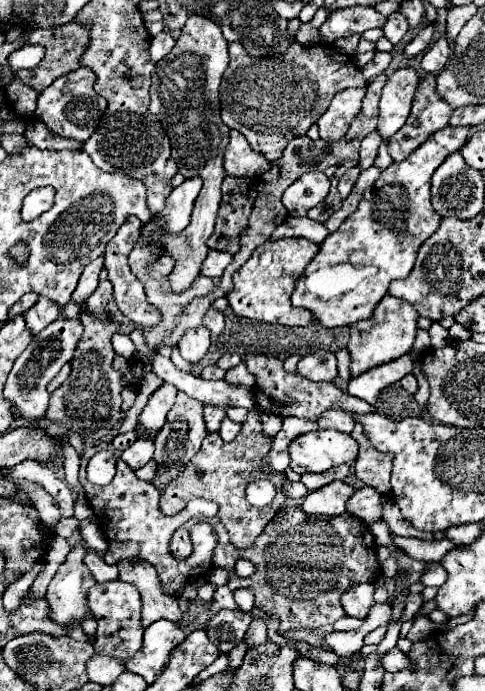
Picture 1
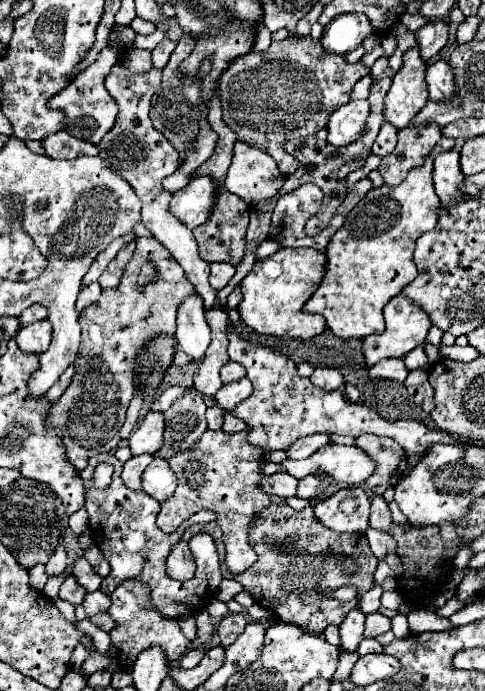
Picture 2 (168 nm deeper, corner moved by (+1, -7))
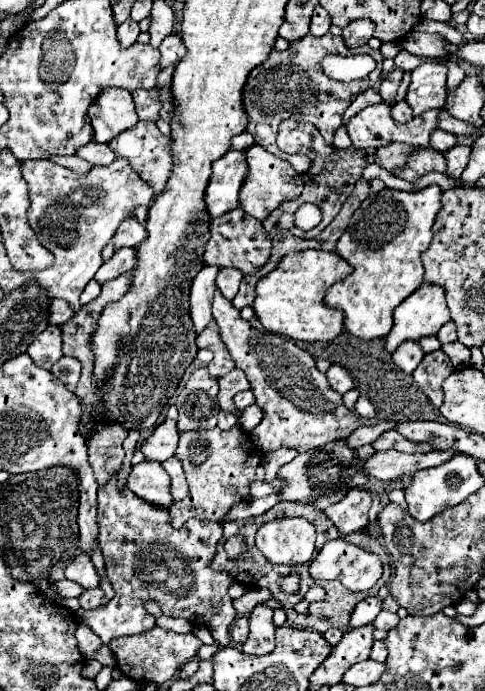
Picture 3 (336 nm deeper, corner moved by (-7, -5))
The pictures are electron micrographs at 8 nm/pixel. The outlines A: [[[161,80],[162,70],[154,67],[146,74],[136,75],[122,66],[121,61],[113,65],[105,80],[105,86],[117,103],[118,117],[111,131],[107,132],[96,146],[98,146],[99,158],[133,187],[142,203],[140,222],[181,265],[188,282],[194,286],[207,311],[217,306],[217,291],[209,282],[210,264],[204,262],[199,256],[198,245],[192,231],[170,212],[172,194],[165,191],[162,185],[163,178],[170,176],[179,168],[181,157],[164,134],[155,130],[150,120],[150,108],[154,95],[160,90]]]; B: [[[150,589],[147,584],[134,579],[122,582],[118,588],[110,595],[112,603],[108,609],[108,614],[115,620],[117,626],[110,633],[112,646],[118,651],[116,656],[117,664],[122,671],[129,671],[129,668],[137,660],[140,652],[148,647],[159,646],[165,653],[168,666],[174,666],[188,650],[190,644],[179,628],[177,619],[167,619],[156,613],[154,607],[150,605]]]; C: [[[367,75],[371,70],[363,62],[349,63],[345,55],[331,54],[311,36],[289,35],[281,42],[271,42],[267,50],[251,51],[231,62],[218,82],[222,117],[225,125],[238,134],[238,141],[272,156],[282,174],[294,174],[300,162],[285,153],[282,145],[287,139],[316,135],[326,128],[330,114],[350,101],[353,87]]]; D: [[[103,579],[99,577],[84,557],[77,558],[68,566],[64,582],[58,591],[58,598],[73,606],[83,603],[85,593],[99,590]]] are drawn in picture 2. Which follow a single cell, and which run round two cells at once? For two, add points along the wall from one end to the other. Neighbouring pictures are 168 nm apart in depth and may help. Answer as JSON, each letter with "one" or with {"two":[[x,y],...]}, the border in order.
{"A":"one","B":"one","C":"one","D":{"two":[[67,574],[69,573],[86,592]]}}

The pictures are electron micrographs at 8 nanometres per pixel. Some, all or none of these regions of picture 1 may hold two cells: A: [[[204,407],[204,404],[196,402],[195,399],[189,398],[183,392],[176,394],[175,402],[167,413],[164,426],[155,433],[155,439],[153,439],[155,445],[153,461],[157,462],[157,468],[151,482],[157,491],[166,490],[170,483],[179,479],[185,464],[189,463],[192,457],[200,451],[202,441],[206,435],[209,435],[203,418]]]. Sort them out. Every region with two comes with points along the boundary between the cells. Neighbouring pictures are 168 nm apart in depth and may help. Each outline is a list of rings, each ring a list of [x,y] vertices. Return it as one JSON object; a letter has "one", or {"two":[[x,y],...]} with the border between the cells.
{"A":"one"}

